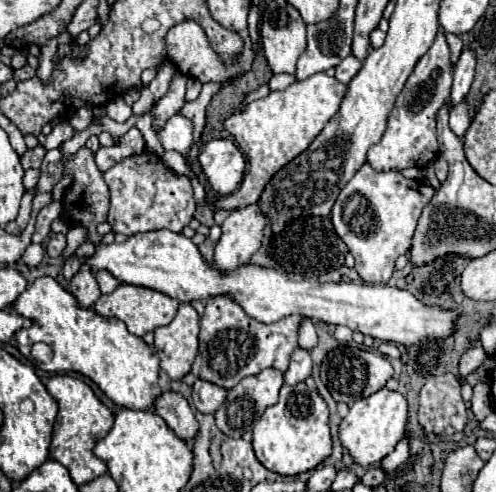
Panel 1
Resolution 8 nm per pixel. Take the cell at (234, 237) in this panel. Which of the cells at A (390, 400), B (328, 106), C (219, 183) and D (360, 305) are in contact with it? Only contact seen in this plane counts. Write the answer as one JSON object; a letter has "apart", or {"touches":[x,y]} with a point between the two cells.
{"A":"apart","B":{"touches":[245,206]},"C":"apart","D":{"touches":[227,271]}}

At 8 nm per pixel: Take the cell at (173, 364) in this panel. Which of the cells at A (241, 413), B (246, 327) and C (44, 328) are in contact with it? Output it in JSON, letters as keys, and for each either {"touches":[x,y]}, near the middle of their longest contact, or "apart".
{"A":"apart","B":{"touches":[198,344]},"C":{"touches":[157,355]}}

